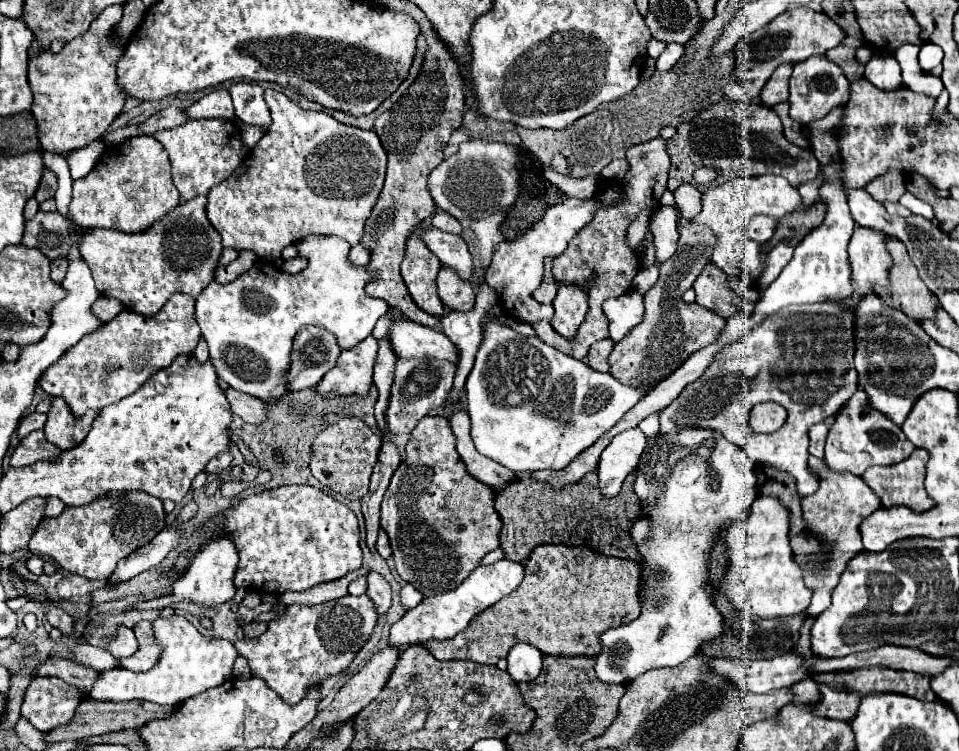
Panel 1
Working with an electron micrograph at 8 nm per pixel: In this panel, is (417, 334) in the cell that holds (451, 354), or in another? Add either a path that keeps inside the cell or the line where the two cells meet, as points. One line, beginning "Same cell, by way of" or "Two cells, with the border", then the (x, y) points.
Same cell, by way of (439, 339)

